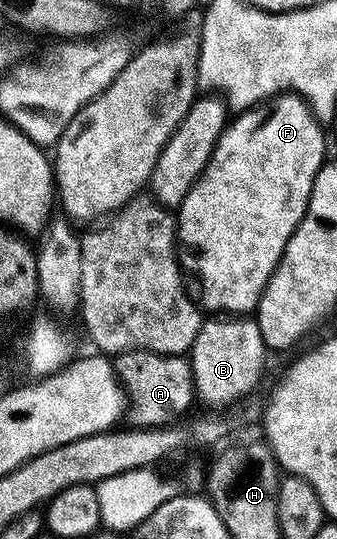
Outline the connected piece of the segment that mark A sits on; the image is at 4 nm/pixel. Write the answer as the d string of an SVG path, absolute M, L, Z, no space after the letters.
M126 352L114 357L113 365L119 383L129 401L132 429L165 428L182 421L196 403L195 379L190 359L181 356L158 356L152 352Z

